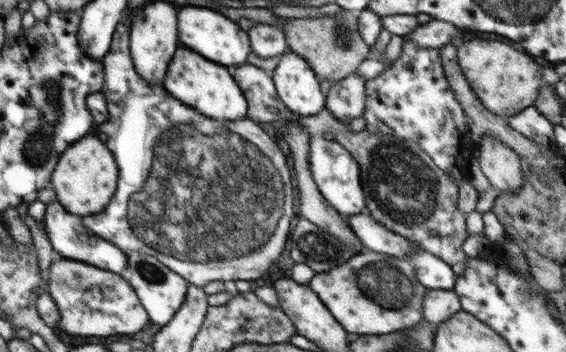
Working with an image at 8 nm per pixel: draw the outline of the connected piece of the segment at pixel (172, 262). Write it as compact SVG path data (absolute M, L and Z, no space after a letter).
M119 23L116 28L115 35L112 37L109 53L103 58L103 78L104 84L101 93L106 98L108 108L108 119L101 124L97 124L93 130L98 139L101 139L112 152L116 161L119 177L117 181L116 191L111 197L112 201L104 208L104 211L91 215L90 217L81 216L84 227L95 232L98 237L114 243L116 247L120 247L124 253L128 251L139 251L152 257L157 257L161 262L169 267L172 271L181 275L187 282L196 287L203 288L210 281L236 281L238 279L244 281L255 280L268 269L280 257L289 238L290 221L294 217L294 209L292 201L294 201L294 191L292 190L292 179L290 178L290 170L286 165L286 157L282 155L282 151L278 145L258 126L258 122L248 117L234 120L208 119L202 117L198 110L187 106L184 103L171 97L166 89L160 85L150 85L142 76L139 76L134 69L132 57L130 57L130 28Z

